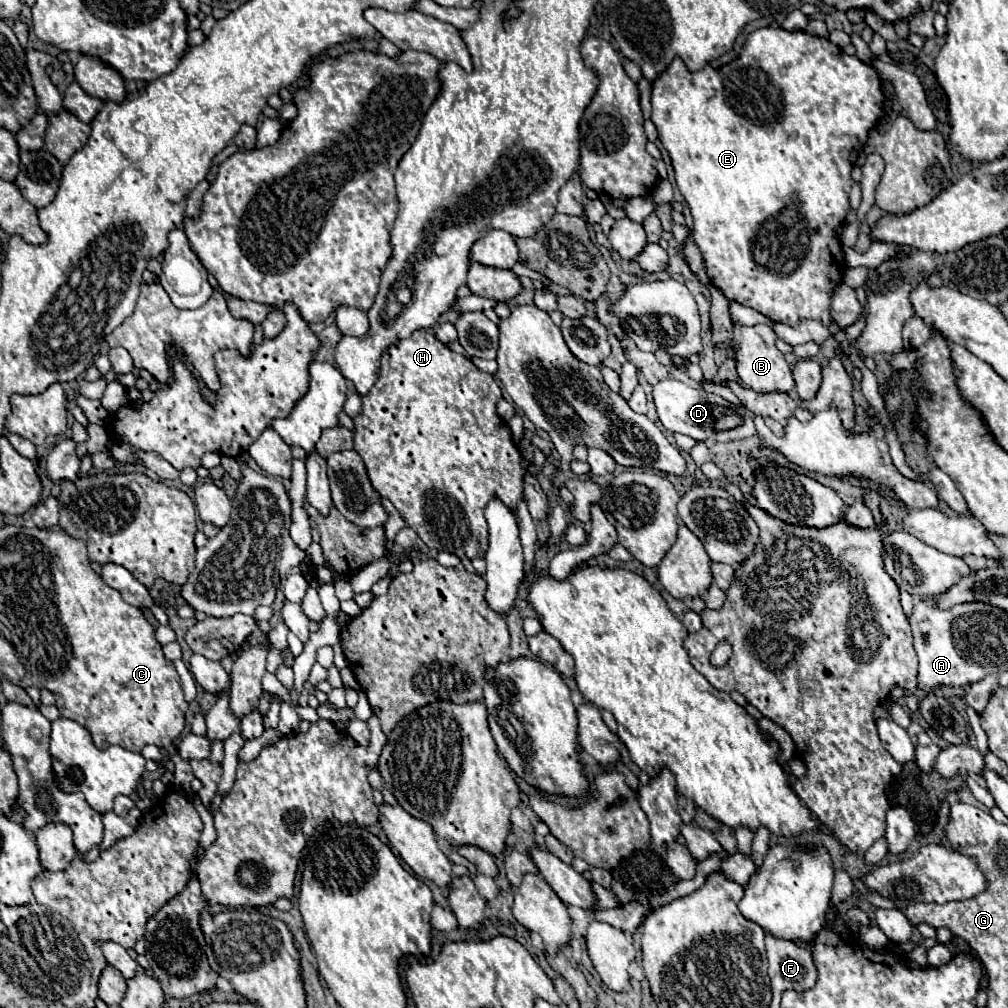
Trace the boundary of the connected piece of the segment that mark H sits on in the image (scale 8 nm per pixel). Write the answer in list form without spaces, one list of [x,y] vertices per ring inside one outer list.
[[[420,329],[414,331],[408,339],[400,339],[398,343],[394,343],[392,347],[388,347],[382,355],[382,367],[380,367],[380,377],[376,379],[372,391],[362,399],[362,413],[354,419],[356,431],[354,431],[354,449],[362,455],[364,465],[368,469],[368,477],[372,479],[372,485],[376,487],[376,491],[380,491],[382,497],[390,499],[392,505],[400,511],[402,519],[406,521],[406,525],[410,525],[418,537],[428,545],[434,547],[438,551],[448,551],[458,555],[460,559],[476,559],[476,557],[484,557],[486,547],[488,547],[488,525],[484,519],[484,509],[492,499],[500,499],[508,509],[516,511],[518,501],[522,499],[522,491],[524,491],[524,475],[526,475],[526,467],[522,465],[522,457],[518,451],[516,441],[512,439],[510,427],[506,425],[506,421],[496,413],[496,403],[502,397],[500,385],[494,379],[494,375],[482,373],[478,367],[472,365],[472,361],[464,355],[458,355],[454,351],[450,351],[444,343],[440,343],[430,329]]]

